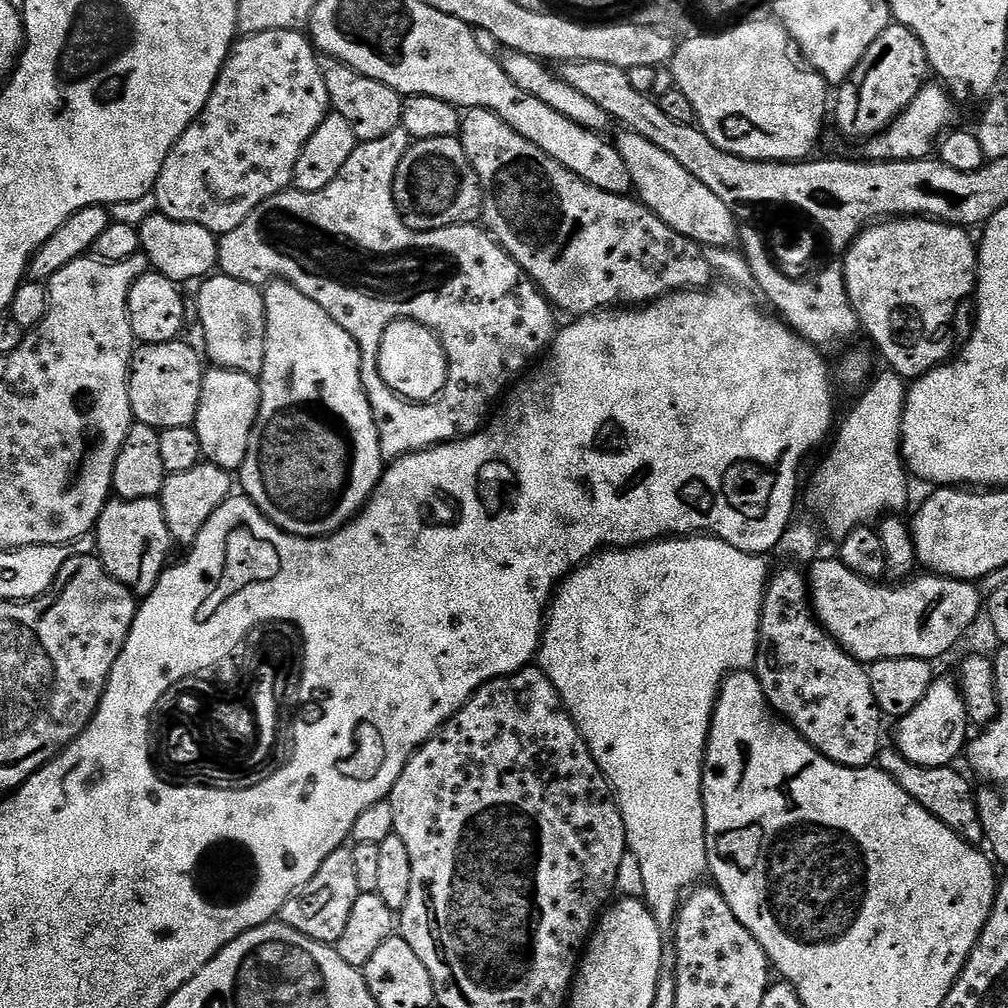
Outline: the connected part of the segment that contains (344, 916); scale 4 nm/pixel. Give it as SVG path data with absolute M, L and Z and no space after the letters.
M345 846L334 850L334 854L330 854L330 858L322 862L322 866L318 866L318 874L314 874L314 878L310 878L306 886L293 892L290 898L286 898L278 920L279 923L298 930L298 934L306 938L334 946L338 938L342 938L346 921L350 918L350 910L359 897L354 854L351 847Z

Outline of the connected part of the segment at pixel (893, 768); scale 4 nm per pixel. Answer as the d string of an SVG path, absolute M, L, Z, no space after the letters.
M892 746L885 747L881 751L878 767L886 774L890 774L890 778L894 778L894 782L898 782L898 786L902 786L902 790L906 790L910 798L914 798L914 802L930 810L930 814L934 814L938 822L950 826L950 830L957 832L968 844L980 846L985 843L984 827L976 805L976 792L971 782L962 773L955 772L955 767L923 768L907 760Z

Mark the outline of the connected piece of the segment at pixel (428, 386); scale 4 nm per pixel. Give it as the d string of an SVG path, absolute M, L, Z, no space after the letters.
M392 320L390 326L386 326L380 343L378 366L380 376L386 382L386 386L390 386L390 390L394 390L400 396L405 396L410 402L435 401L436 395L448 381L448 359L436 333L431 328L422 326L413 320Z

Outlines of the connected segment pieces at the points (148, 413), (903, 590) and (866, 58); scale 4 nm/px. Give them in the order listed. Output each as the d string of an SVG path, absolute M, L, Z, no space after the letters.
M179 339L165 344L145 344L133 351L128 389L135 423L157 430L174 426L191 428L195 425L206 364L199 351L196 353L184 343L183 339Z
M816 558L811 561L812 569L807 569L808 578L808 595L812 602L812 611L816 614L816 619L820 621L823 628L826 629L833 638L842 645L842 647L850 653L850 655L863 662L865 665L873 664L879 660L886 658L918 658L929 662L936 662L939 656L944 656L968 631L972 628L972 623L982 616L982 592L973 581L970 580L952 580L949 576L938 576L935 574L920 574L915 578L901 583L899 586L889 586L884 582L873 582L862 578L858 574L854 574L854 570L850 570L838 558L832 560L824 560L825 558Z
M895 22L889 24L886 30L882 30L882 34L878 34L878 38L874 38L866 54L862 54L862 62L858 62L858 66L854 66L854 70L844 79L843 84L839 85L837 92L840 93L837 96L835 93L834 112L836 108L837 130L857 142L863 142L871 136L878 135L895 120L898 114L902 114L906 106L910 106L910 102L914 102L918 90L926 83L924 75L929 75L929 72L926 50L920 39L906 26Z

